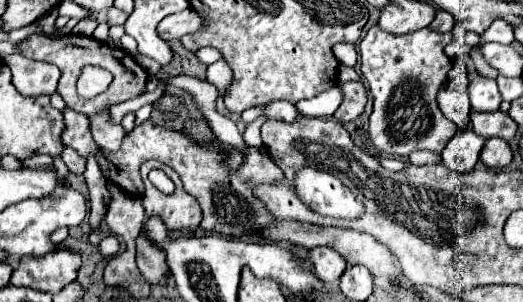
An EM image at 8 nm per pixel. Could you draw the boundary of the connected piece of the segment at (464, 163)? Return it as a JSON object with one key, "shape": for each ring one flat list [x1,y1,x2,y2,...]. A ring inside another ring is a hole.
{"shape":[[473,129,457,131,453,135,453,139,447,143,447,147,443,149,441,161,451,171,457,171,461,175,469,173,469,171,473,171,475,163,479,161,479,153,483,149,483,143,485,143,485,139,475,135]]}

